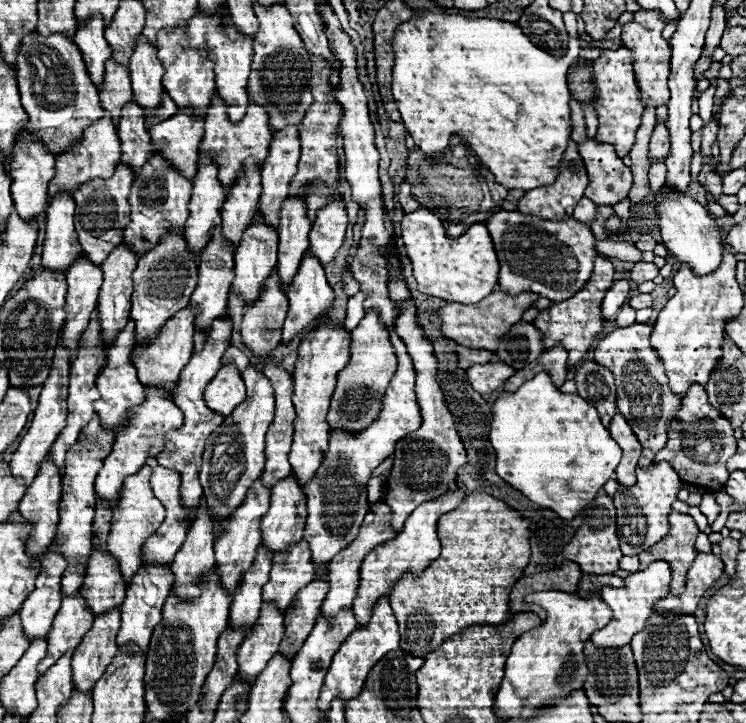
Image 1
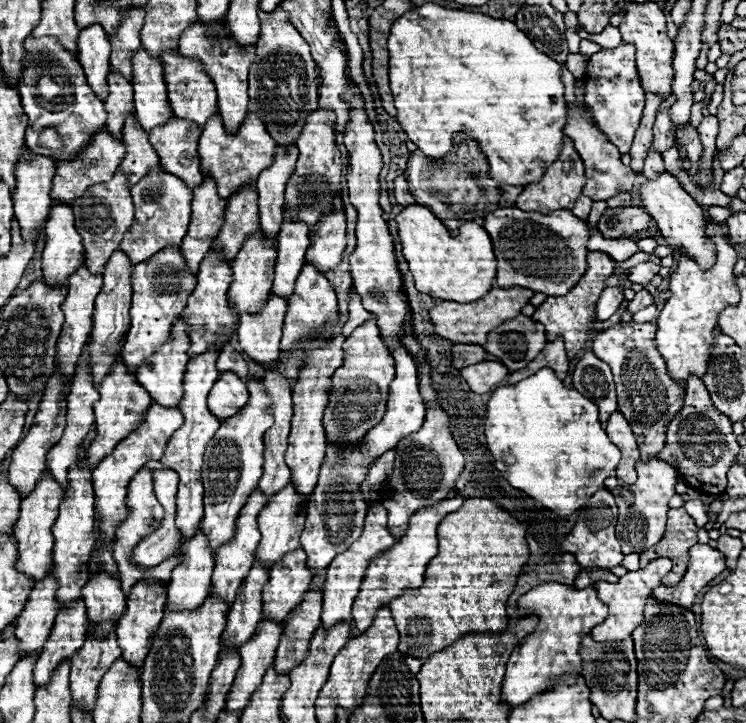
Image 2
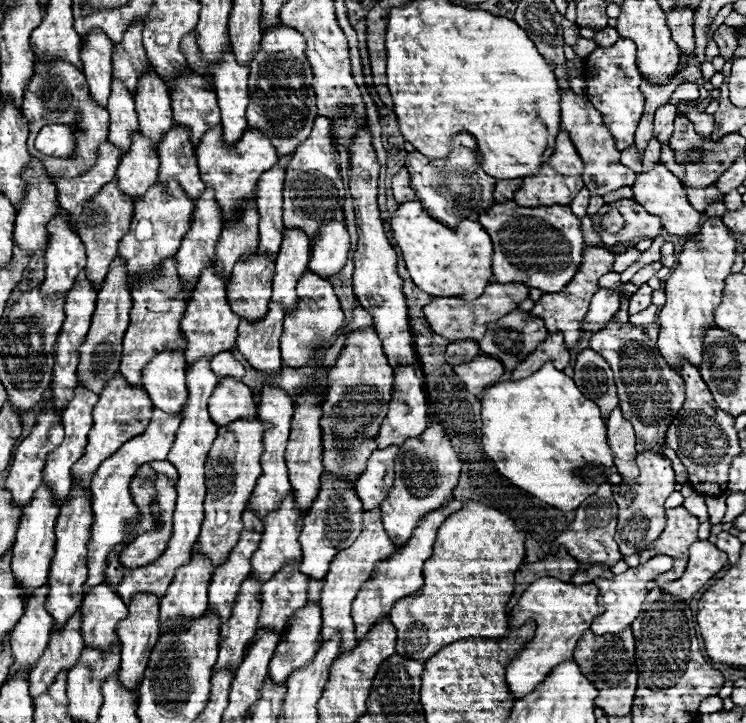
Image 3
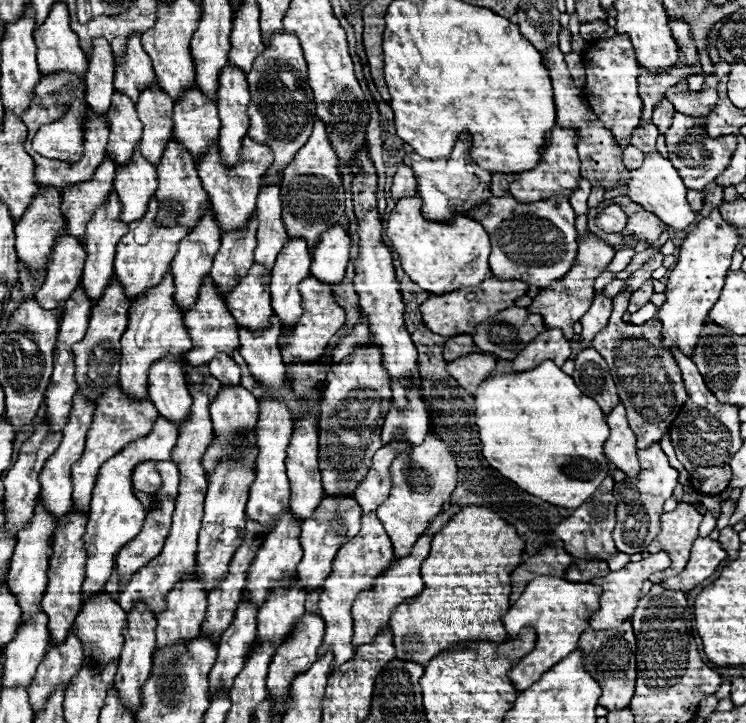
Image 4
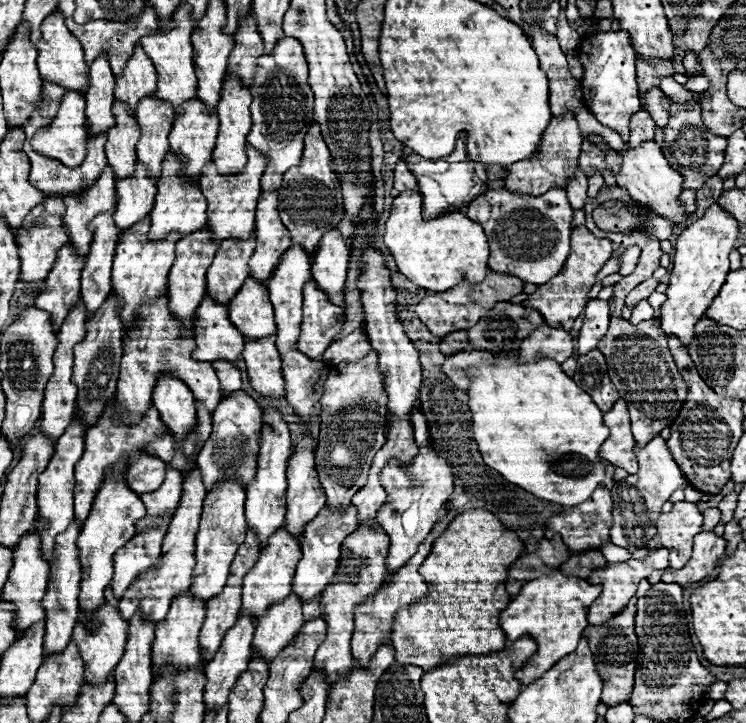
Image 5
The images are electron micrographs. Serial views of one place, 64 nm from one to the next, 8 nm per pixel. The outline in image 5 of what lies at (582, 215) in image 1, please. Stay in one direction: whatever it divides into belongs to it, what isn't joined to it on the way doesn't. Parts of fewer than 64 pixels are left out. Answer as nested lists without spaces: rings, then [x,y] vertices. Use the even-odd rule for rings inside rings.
[[[576,168],[574,178],[568,180],[566,192],[568,192],[568,202],[572,204],[572,208],[580,210],[584,208],[584,200],[586,200],[586,190],[588,190],[588,180],[584,176],[584,172],[580,168]]]

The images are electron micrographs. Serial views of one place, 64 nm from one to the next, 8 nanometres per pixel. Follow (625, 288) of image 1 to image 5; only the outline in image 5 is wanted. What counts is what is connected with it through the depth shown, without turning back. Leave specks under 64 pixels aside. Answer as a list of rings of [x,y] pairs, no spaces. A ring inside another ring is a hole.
[[[590,300],[586,304],[586,318],[584,318],[584,324],[582,324],[580,336],[578,336],[580,356],[594,350],[596,344],[606,336],[608,320],[610,320],[610,310],[604,300]]]

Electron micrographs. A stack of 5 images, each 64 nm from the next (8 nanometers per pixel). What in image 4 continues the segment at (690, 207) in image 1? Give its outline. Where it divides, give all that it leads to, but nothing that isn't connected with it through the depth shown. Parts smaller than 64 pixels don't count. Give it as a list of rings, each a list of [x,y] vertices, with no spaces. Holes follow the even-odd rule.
[[[660,152],[644,154],[642,166],[636,170],[630,170],[630,178],[624,182],[628,188],[628,196],[640,204],[642,208],[656,214],[664,224],[668,224],[674,230],[686,230],[690,224],[694,224],[696,214],[690,210],[686,202],[686,186],[682,184],[682,178],[678,170],[672,166],[670,160],[666,160]]]

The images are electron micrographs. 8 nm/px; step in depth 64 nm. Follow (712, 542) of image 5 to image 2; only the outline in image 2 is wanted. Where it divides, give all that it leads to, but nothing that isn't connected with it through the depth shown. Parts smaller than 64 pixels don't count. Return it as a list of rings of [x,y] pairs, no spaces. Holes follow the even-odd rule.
[[[694,544],[690,550],[690,562],[684,578],[676,586],[658,586],[656,598],[668,604],[680,604],[692,608],[696,594],[726,570],[726,556],[708,544]]]

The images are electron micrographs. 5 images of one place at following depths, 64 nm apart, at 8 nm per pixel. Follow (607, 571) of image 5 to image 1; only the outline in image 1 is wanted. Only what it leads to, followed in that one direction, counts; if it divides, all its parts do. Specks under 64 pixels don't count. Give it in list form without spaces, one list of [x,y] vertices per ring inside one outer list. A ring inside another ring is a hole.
[[[664,560],[652,562],[646,570],[634,572],[624,580],[624,588],[610,588],[604,586],[600,590],[600,598],[612,608],[612,620],[608,626],[596,630],[590,640],[600,646],[600,648],[614,648],[614,646],[624,646],[630,644],[632,636],[644,628],[648,612],[654,608],[654,600],[660,598],[664,592],[670,590],[670,566]]]

